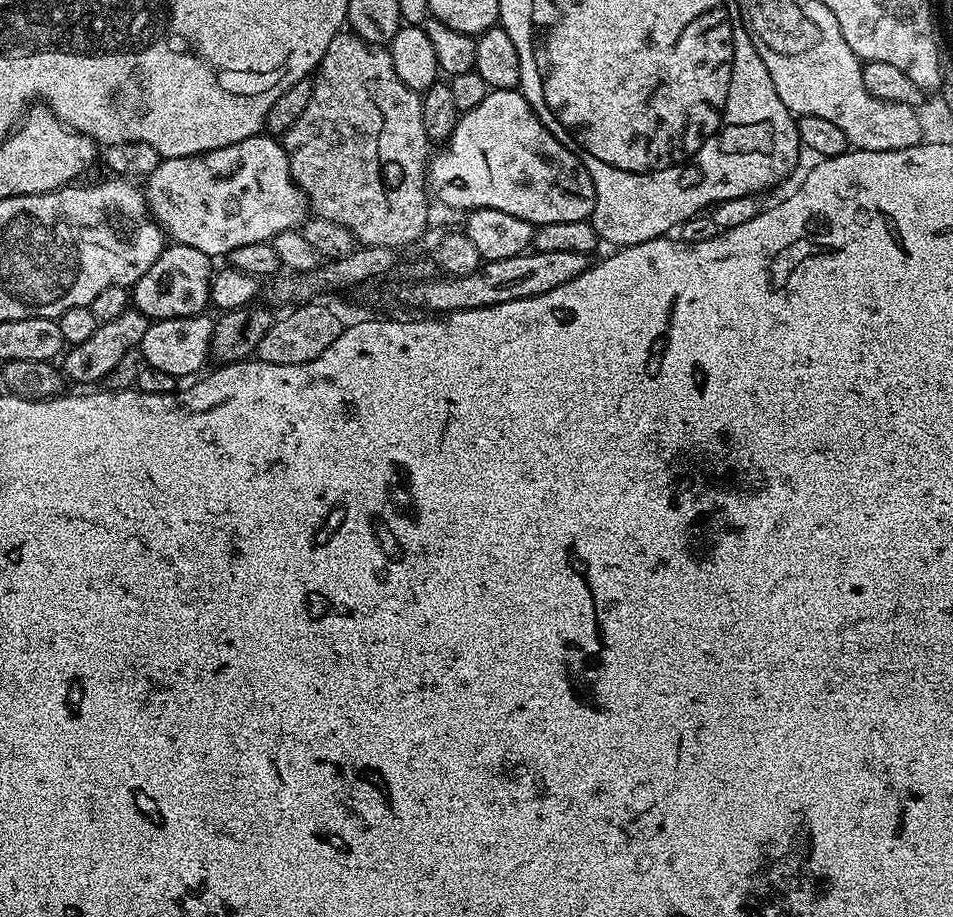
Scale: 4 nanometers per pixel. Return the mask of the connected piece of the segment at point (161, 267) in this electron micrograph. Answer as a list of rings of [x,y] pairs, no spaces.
[[[169,243],[154,266],[150,266],[150,270],[146,270],[146,274],[142,274],[142,278],[131,285],[131,307],[152,322],[201,315],[207,309],[204,307],[209,307],[212,298],[212,264],[213,257],[202,254],[202,250],[194,250],[194,246]]]

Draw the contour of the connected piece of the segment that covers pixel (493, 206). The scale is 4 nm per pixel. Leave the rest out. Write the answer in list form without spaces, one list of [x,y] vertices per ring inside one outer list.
[[[519,90],[489,91],[488,96],[482,98],[482,102],[478,102],[478,106],[474,106],[469,112],[465,112],[459,117],[444,147],[448,148],[442,149],[437,156],[435,153],[426,165],[426,184],[430,189],[431,195],[435,199],[437,196],[448,208],[464,208],[463,210],[489,208],[490,210],[503,210],[506,214],[514,214],[514,218],[526,218],[537,226],[549,224],[550,222],[578,222],[579,220],[588,220],[591,217],[596,195],[594,194],[594,182],[590,178],[586,166],[580,161],[580,157],[576,153],[566,150],[566,146],[562,146],[562,142],[558,142],[558,138],[554,138],[554,134],[550,134],[550,130],[546,130],[544,123],[536,117],[536,113],[532,111],[532,107],[528,105],[528,99]]]

